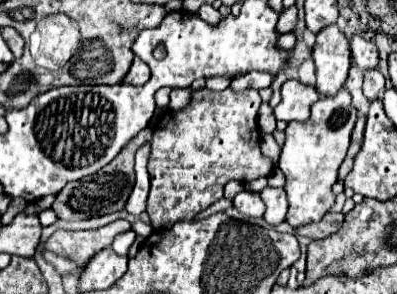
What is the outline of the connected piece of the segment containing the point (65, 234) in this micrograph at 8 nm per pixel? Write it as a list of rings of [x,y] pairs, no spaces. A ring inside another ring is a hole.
[[[118,219],[118,221],[110,223],[110,225],[98,227],[98,229],[88,229],[88,231],[64,231],[64,229],[58,229],[56,233],[52,233],[48,237],[44,249],[74,261],[80,269],[84,269],[88,265],[88,261],[98,251],[110,247],[114,237],[120,231],[128,231],[128,227],[130,225],[128,225],[126,219]]]

